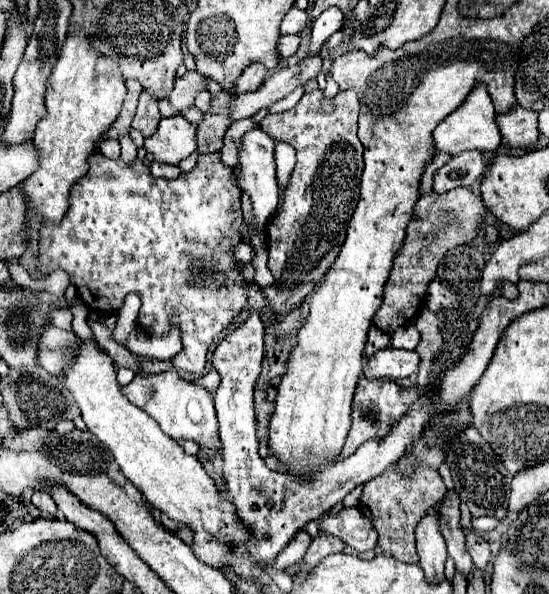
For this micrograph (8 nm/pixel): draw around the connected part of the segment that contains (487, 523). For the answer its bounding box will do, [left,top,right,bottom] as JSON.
[472,516,498,532]

